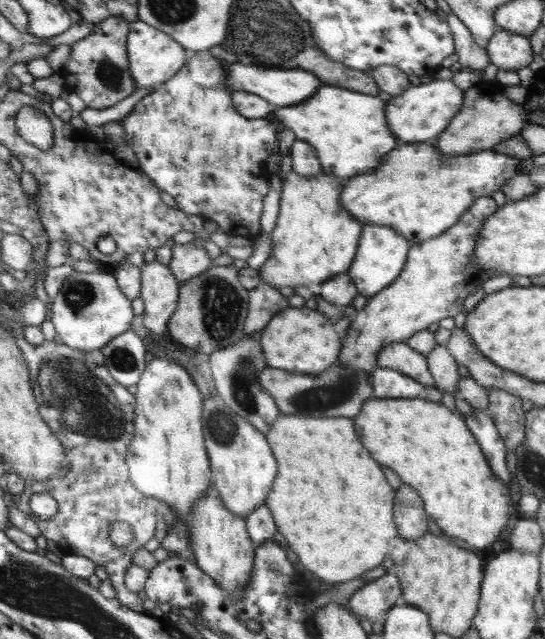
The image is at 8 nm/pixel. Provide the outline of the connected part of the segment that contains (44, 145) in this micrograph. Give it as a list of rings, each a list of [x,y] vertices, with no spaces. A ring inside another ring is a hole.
[[[32,105],[23,106],[16,115],[20,136],[47,151],[54,143],[54,127],[46,114]]]

